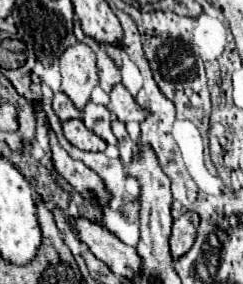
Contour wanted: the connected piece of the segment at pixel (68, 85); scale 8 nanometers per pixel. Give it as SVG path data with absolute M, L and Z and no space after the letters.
M85 44L67 48L59 60L61 90L71 98L77 110L83 110L91 98L93 88L99 84L95 54Z

